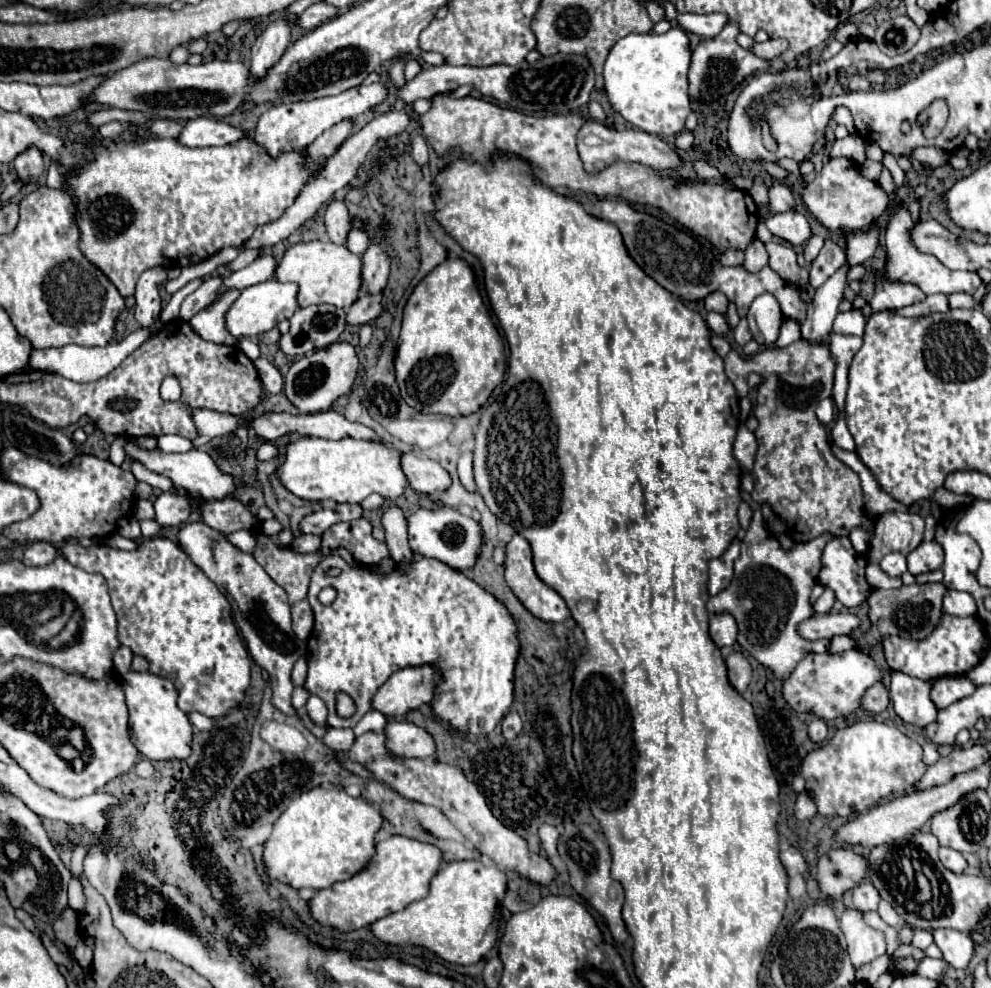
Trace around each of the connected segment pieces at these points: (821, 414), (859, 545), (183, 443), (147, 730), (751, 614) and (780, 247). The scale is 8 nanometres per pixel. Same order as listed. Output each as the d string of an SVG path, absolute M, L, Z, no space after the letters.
M824 399L818 403L818 409L816 409L816 415L822 423L830 423L834 421L836 417L836 411L834 411L834 401L832 399Z
M852 529L850 531L850 541L852 541L854 549L858 549L858 553L866 553L868 551L870 539L872 539L872 535L866 529Z
M162 435L158 437L158 449L164 453L186 453L192 449L192 441L178 435Z
M130 671L122 677L122 689L126 693L126 705L130 711L130 739L138 751L150 761L174 761L188 759L192 753L192 723L188 715L178 709L178 691L172 681L154 673Z
M746 491L742 493L742 499L752 507L754 515L742 541L742 553L734 563L734 579L722 593L710 597L706 607L710 615L732 613L738 623L738 643L742 649L768 667L776 677L788 679L808 653L826 653L830 645L828 639L804 639L798 633L798 625L814 615L810 591L816 585L822 549L832 535L822 533L812 541L796 543L792 549L782 549L778 539L766 529L762 507Z
M766 243L766 251L770 255L770 267L790 285L802 287L808 281L808 271L796 263L796 251L784 243Z

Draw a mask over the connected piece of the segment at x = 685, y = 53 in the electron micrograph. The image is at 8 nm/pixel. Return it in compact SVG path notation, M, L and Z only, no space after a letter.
M672 27L670 31L656 35L656 33L630 33L620 39L612 49L604 63L604 81L606 81L606 97L610 99L612 107L634 127L652 133L652 135L678 135L684 131L684 121L688 117L690 99L686 97L686 73L690 65L690 41L684 29Z

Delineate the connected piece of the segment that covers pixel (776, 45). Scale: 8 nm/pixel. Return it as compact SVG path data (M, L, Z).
M770 39L766 43L754 43L752 51L762 59L774 59L774 57L780 57L788 47L790 45L786 39Z

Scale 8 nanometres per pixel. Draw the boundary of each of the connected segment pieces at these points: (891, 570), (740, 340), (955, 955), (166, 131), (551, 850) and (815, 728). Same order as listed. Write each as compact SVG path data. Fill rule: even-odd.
M888 553L880 561L880 567L892 577L900 577L906 571L906 557L902 553Z
M742 319L740 323L738 323L738 327L734 329L734 337L736 337L736 343L738 345L746 345L750 339L752 339L752 335L750 335L750 331L748 331L748 323Z
M936 929L934 931L934 941L940 947L944 959L956 967L956 969L966 969L972 955L974 955L974 941L968 933L958 933L956 929Z
M154 119L152 125L150 125L150 131L152 135L156 137L166 137L166 139L172 139L172 137L178 137L180 131L182 131L182 123L180 121L172 121L172 119Z
M540 825L538 827L538 837L542 841L542 847L546 849L548 855L556 855L556 839L558 839L558 831L552 825Z
M814 719L808 727L808 735L814 743L822 743L826 739L826 733L828 733L828 727L826 727L824 719Z

